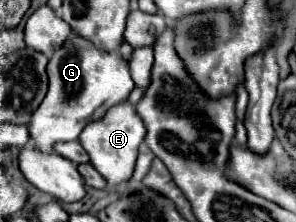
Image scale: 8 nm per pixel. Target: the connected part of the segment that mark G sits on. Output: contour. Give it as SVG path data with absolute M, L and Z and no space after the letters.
M77 33L53 53L47 65L47 75L49 91L29 123L31 141L41 151L53 151L53 143L57 141L77 139L87 121L103 117L109 107L127 99L135 85L127 61L117 51L103 53L103 49L93 49L93 45L83 37L77 37Z

